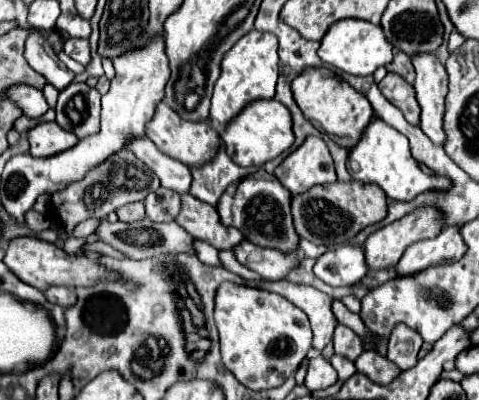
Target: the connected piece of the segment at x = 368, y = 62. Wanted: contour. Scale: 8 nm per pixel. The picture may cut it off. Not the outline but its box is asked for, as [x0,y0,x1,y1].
[318,19,394,75]

